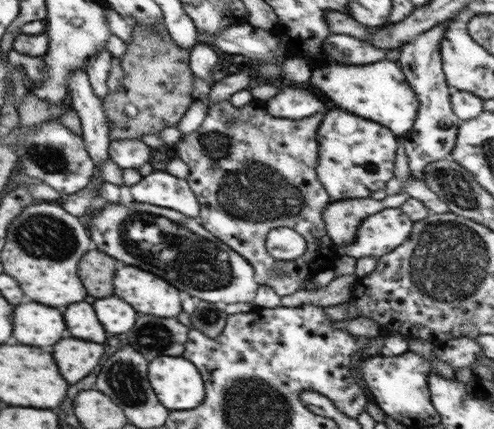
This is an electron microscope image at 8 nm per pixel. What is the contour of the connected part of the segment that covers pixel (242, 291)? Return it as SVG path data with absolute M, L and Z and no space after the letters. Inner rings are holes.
M132 201L127 205L106 202L89 220L89 236L94 241L95 248L116 258L120 264L135 266L140 270L152 272L178 290L184 290L184 295L200 298L201 301L216 303L222 306L236 302L250 302L255 299L259 284L255 278L252 265L242 258L235 250L211 235L205 228L176 210Z

